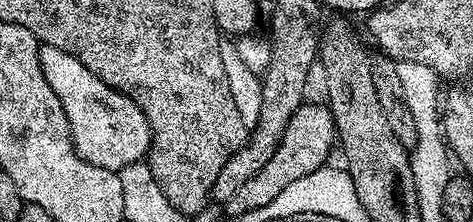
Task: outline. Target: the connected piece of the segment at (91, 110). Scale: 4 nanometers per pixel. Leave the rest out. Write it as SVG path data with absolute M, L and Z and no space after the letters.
M40 44L39 61L45 82L53 86L53 94L65 110L69 122L71 141L75 152L93 166L101 166L110 172L130 164L138 164L151 151L151 127L141 110L125 94L105 86L101 78L89 74L85 66L73 54L57 50L57 46Z

